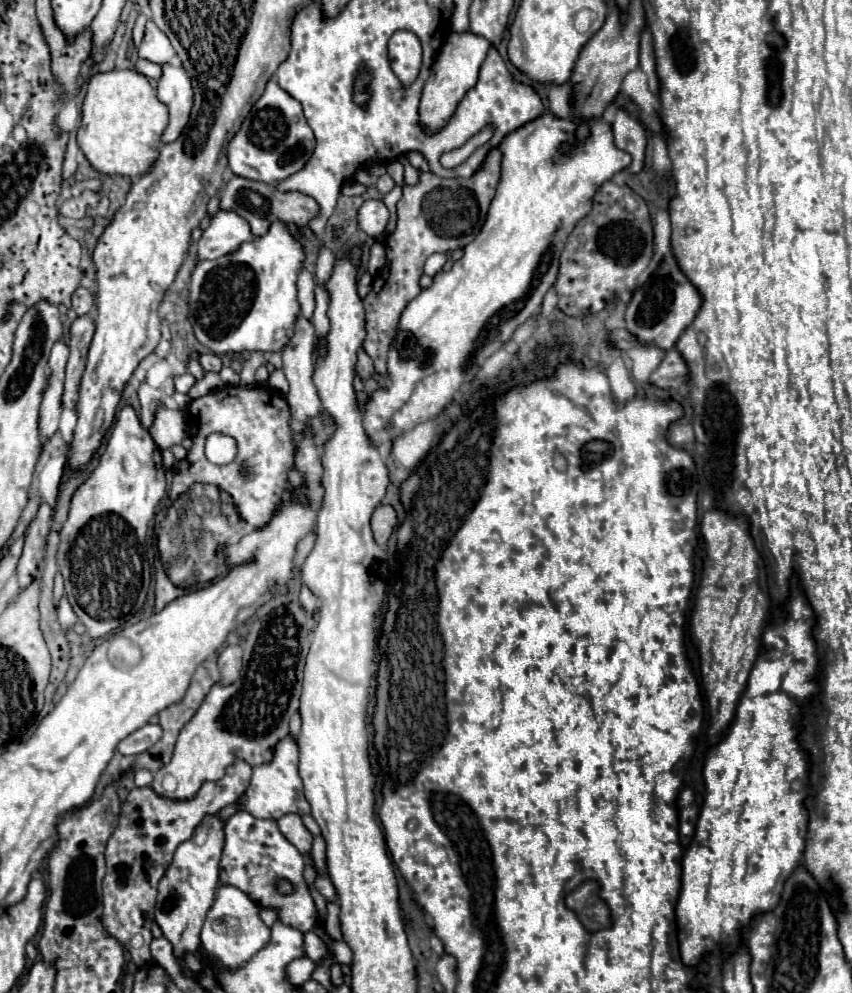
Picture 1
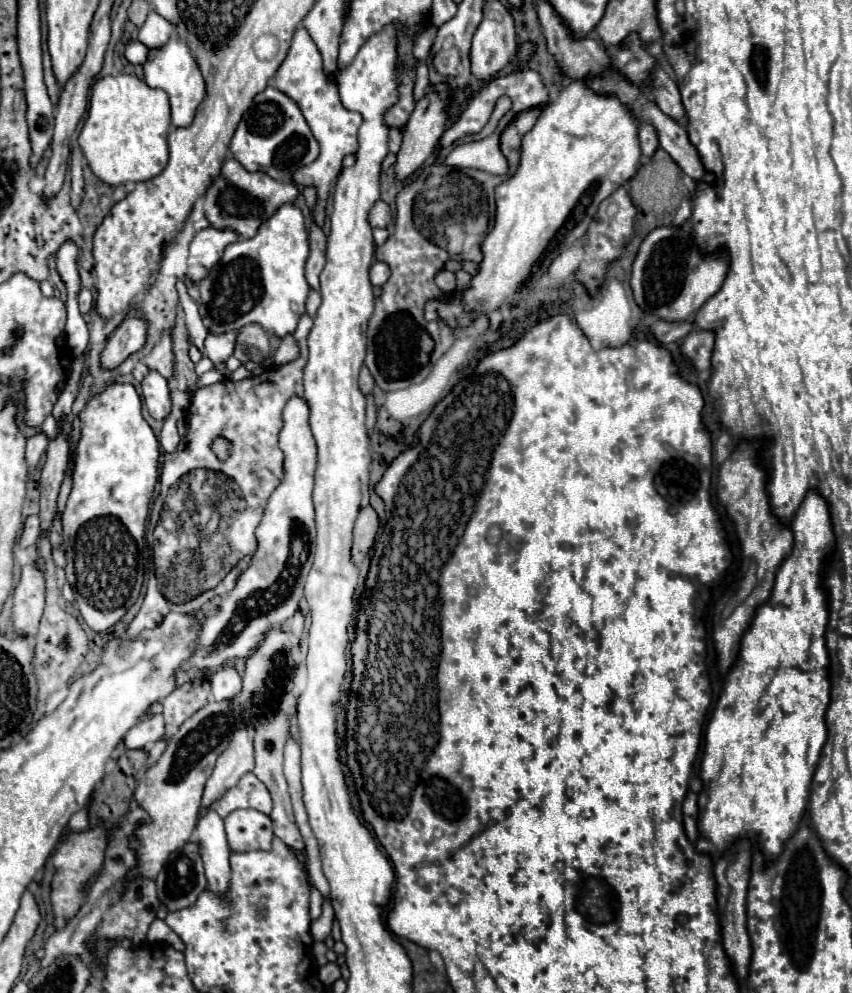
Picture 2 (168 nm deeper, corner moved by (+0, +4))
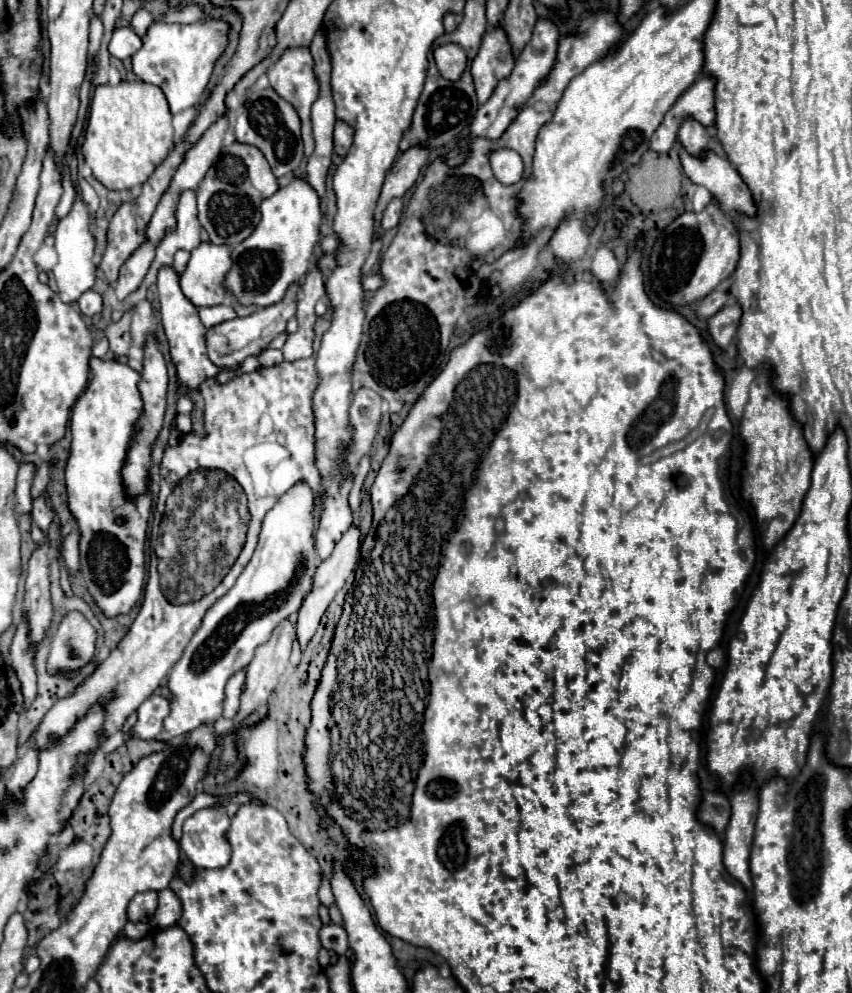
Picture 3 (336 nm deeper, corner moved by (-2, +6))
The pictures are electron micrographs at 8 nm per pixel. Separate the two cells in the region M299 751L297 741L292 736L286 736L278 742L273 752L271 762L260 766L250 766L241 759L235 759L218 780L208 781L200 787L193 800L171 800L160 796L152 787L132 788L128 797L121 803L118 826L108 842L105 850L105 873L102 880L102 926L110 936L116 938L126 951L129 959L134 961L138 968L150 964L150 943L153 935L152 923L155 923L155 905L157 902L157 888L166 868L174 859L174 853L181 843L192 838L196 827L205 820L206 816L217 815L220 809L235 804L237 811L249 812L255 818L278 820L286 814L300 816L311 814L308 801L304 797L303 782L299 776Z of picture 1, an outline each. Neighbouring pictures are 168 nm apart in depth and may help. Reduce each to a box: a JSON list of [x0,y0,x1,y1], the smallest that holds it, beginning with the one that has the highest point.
[[235,735,311,820],[101,759,253,968]]

